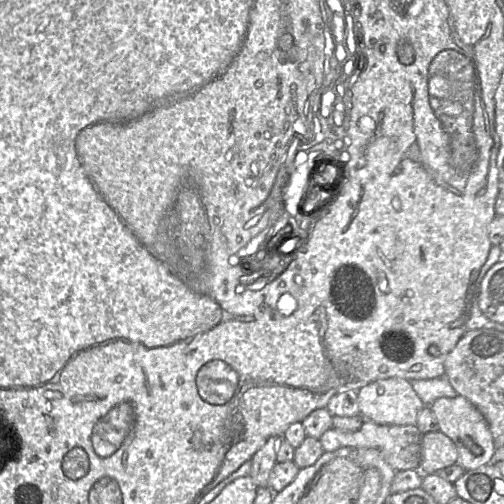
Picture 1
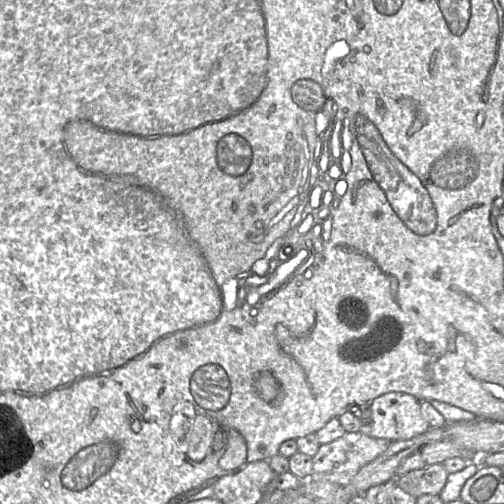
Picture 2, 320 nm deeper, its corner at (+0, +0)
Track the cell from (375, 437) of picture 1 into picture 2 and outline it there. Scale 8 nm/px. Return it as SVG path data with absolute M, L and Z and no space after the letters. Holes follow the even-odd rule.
M361 432L345 433L341 438L320 447L312 457L313 469L308 480L328 481L339 486L351 482L362 467L380 456L390 445L386 439L372 438Z

